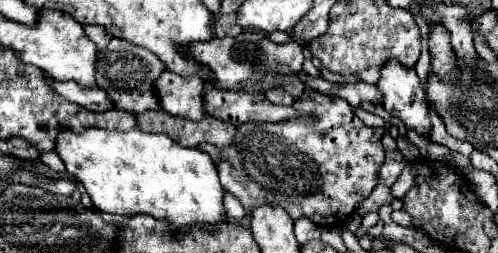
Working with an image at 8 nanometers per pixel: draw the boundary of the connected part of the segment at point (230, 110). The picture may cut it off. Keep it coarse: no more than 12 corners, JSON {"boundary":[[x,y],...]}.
{"boundary":[[205,91],[205,111],[241,127],[289,121],[293,107],[273,105],[263,93]]}

